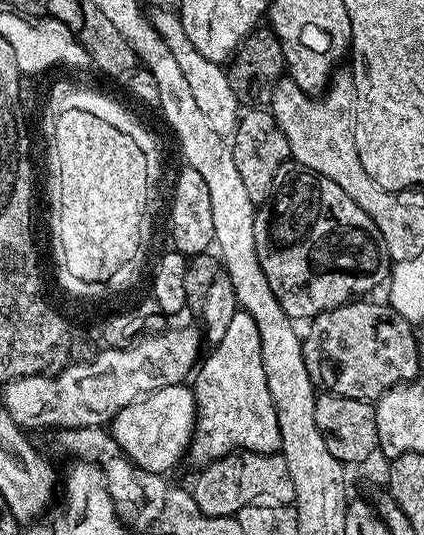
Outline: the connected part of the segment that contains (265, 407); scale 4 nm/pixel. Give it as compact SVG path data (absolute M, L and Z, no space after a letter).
M237 309L232 316L232 322L224 334L224 338L213 347L210 355L201 359L196 373L192 378L194 391L194 435L190 437L188 458L195 462L198 468L208 466L225 454L251 450L257 454L277 454L282 449L280 428L276 420L276 408L272 404L272 396L268 392L262 349L260 348L260 332L256 328L256 320L248 316L248 312Z

